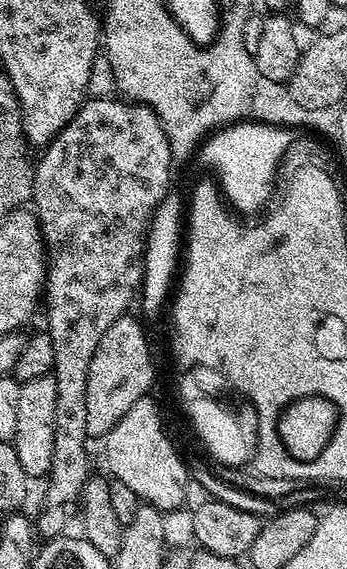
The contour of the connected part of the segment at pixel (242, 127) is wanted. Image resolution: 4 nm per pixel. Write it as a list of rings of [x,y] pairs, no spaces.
[[[241,120],[211,133],[202,142],[198,154],[211,162],[213,175],[227,203],[240,214],[256,212],[271,201],[280,163],[293,139],[293,131],[287,127]]]

